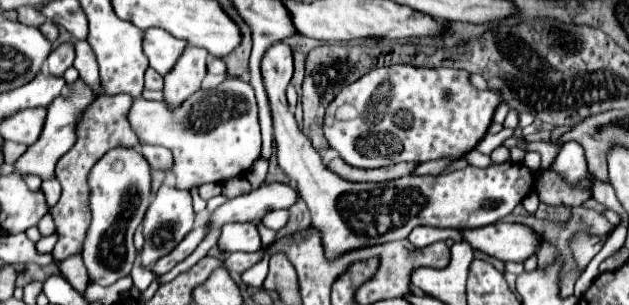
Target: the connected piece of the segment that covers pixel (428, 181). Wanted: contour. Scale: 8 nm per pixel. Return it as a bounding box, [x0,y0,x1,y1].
[261,43,535,257]

